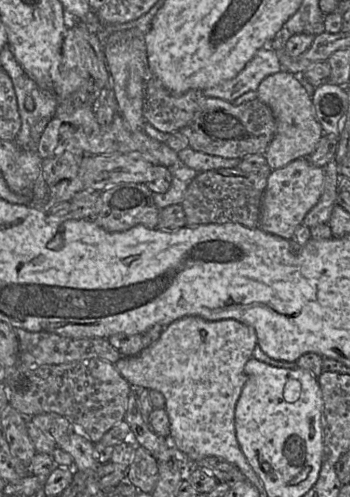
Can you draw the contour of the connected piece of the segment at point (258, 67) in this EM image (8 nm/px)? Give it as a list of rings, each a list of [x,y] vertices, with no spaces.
[[[262,47],[237,76],[204,90],[204,96],[233,102],[247,92],[257,91],[266,77],[283,71],[276,51]]]

